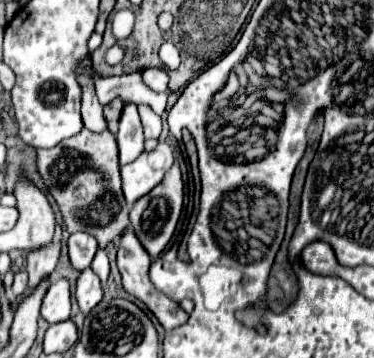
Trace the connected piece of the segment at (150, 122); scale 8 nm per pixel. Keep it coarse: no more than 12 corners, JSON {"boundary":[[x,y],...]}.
{"boundary":[[149,106],[139,110],[145,138],[159,138],[161,118]]}

